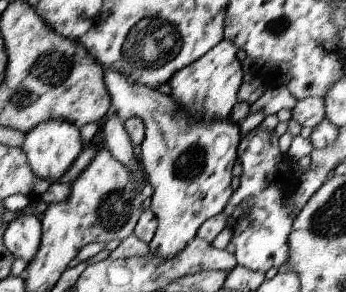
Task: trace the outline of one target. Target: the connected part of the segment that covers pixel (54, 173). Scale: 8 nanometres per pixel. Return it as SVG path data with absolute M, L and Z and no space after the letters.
M62 119L45 120L37 127L33 127L33 131L27 131L24 135L25 141L21 149L25 152L33 175L39 179L51 181L51 185L61 182L61 177L69 171L77 155L83 151L84 143L81 141L79 128Z

